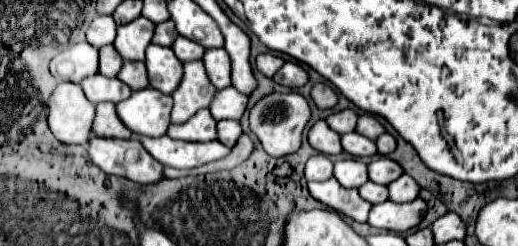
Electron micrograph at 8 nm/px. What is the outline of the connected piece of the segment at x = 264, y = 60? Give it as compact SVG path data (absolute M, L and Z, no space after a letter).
M265 53L265 55L259 55L259 57L255 59L255 63L257 63L257 69L259 69L265 77L273 77L273 75L279 71L279 67L283 65L283 59L281 59L281 57L275 57L275 55L271 55L271 53Z

